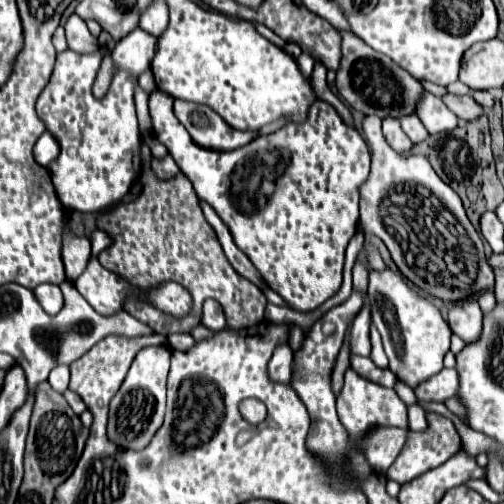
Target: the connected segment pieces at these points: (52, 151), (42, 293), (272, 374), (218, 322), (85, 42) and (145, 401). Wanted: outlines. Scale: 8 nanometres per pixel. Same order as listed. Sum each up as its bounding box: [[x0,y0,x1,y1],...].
[[33,132,59,166],[33,284,63,316],[267,344,293,384],[201,300,225,330],[65,14,99,54],[107,346,171,450]]

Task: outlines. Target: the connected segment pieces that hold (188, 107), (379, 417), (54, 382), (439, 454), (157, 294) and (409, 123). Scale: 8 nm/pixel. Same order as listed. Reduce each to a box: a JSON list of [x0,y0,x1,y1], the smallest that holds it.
[[173,99,259,150],[337,368,407,478],[47,364,70,392],[387,414,461,484],[149,282,191,316],[401,114,429,142]]

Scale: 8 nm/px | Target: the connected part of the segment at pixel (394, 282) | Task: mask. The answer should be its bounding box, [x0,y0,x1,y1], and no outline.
[367,268,451,388]

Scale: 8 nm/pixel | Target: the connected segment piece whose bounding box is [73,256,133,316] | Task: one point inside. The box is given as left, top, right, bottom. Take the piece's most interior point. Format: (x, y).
(104, 291)

